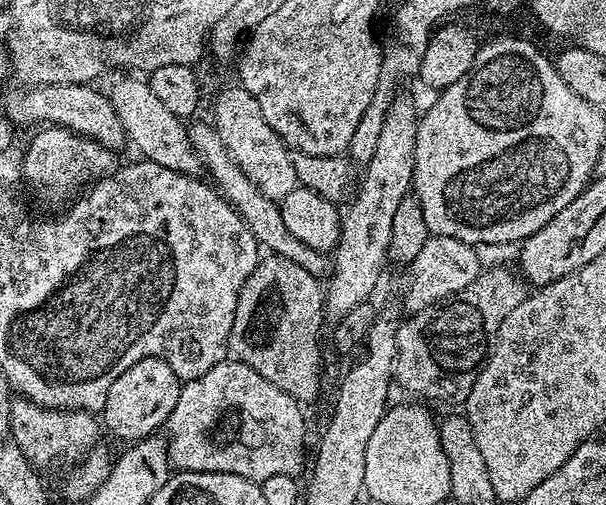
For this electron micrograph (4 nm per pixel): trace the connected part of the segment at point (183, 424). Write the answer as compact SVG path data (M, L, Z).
M226 358L220 364L211 366L207 374L182 383L179 402L175 402L175 410L171 410L167 425L169 463L183 472L222 472L254 482L266 480L274 474L300 477L305 464L307 468L307 458L305 462L305 452L297 437L297 432L305 428L301 408L302 405L291 398L291 394L279 390L279 386L271 386L271 382L267 382L263 374L255 374L251 366L236 358Z

